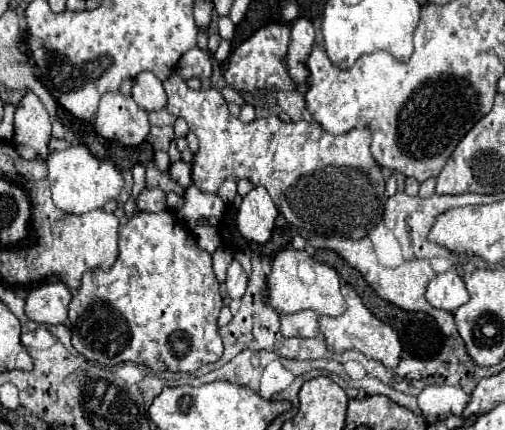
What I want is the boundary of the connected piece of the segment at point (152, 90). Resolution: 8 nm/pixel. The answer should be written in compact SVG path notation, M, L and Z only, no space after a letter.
M149 71L139 73L133 79L131 96L135 99L135 103L145 111L157 111L167 105L167 97L165 97L161 81Z

